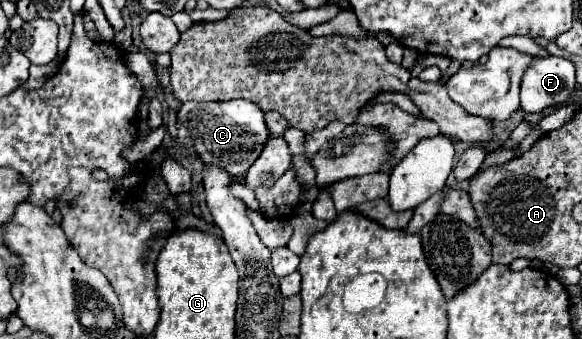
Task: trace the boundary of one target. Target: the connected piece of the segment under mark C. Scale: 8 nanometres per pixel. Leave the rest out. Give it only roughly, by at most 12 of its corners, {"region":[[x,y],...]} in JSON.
{"region":[[246,100],[168,102],[204,164],[240,178],[270,132]]}

